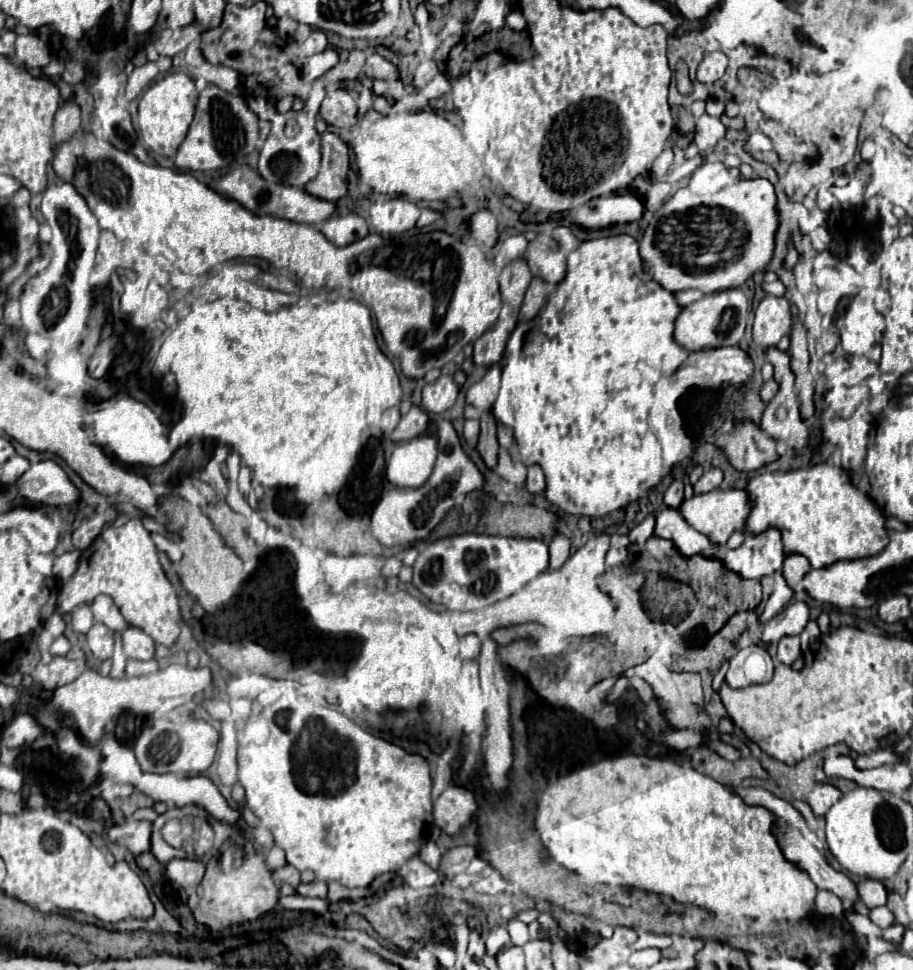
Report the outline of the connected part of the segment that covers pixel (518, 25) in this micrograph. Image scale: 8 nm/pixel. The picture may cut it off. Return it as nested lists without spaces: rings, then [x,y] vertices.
[[[512,12],[512,14],[508,14],[508,18],[506,18],[506,26],[508,28],[512,28],[512,30],[524,30],[526,28],[526,22],[524,22],[524,16],[522,16],[522,12]]]

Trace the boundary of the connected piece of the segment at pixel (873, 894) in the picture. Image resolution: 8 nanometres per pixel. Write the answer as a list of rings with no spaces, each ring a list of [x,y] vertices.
[[[866,878],[866,880],[860,880],[856,882],[856,888],[858,888],[858,898],[868,906],[868,908],[874,908],[874,906],[884,906],[886,904],[886,898],[888,898],[888,892],[886,888],[872,880],[872,878]]]

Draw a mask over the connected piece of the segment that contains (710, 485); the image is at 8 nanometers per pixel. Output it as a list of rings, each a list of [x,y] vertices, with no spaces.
[[[708,468],[708,470],[700,476],[700,480],[694,484],[694,492],[696,492],[696,494],[710,492],[710,490],[718,488],[720,482],[722,482],[722,472],[720,472],[720,468]]]

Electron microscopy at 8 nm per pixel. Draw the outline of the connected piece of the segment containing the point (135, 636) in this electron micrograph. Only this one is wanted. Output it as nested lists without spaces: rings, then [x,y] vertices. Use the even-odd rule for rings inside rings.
[[[130,626],[128,630],[124,630],[122,632],[122,644],[124,644],[128,658],[134,658],[134,660],[154,658],[154,652],[156,652],[154,640],[148,634],[144,634],[140,628]]]

